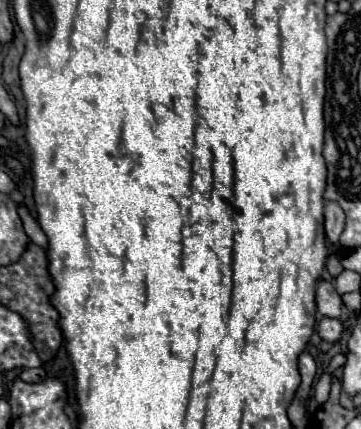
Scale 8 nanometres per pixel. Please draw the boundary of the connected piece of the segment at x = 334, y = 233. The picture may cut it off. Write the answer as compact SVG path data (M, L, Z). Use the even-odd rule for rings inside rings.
M337 201L325 203L325 233L331 245L337 245L341 233L345 229L345 211Z

